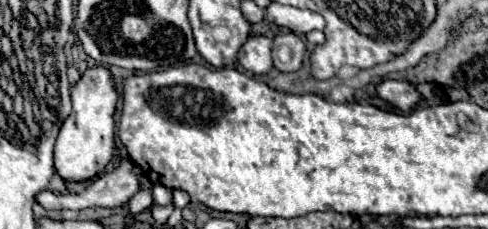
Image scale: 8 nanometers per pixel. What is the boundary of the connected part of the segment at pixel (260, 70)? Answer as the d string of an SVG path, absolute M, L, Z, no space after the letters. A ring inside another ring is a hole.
M253 35L241 45L237 59L247 71L253 71L255 75L265 75L273 69L271 47L273 47L273 41L269 37Z

